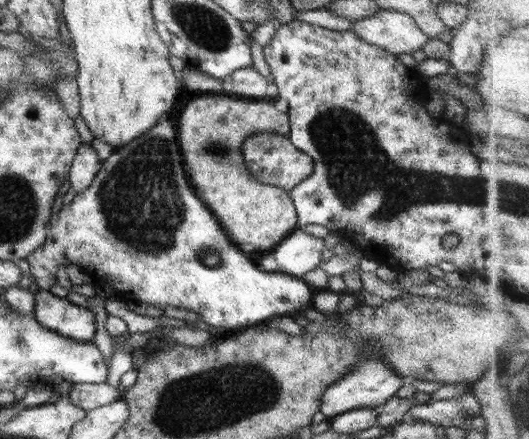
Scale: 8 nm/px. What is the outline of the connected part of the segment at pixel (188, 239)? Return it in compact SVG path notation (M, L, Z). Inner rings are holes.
M157 124L150 130L145 131L142 135L134 138L129 144L123 145L112 151L111 156L102 161L102 167L91 181L91 186L85 192L76 194L72 205L63 205L57 213L53 213L48 222L48 233L45 242L39 248L33 249L24 259L30 264L30 274L36 282L39 290L47 291L52 284L56 284L56 272L62 264L77 265L83 272L90 276L92 284L95 286L109 286L114 292L113 298L121 301L134 303L145 303L155 308L167 308L169 306L187 309L193 311L199 316L201 322L205 322L211 326L232 329L237 327L253 327L262 325L274 317L281 315L295 315L297 311L301 312L305 308L312 306L312 298L318 290L305 283L302 277L291 276L279 272L265 272L259 268L256 260L249 260L239 248L237 244L233 244L224 230L221 230L219 222L215 220L215 216L209 212L209 208L205 208L205 204L195 196L189 180L179 180L177 176L183 176L183 164L181 164L181 154L177 148L177 130L173 124Z

